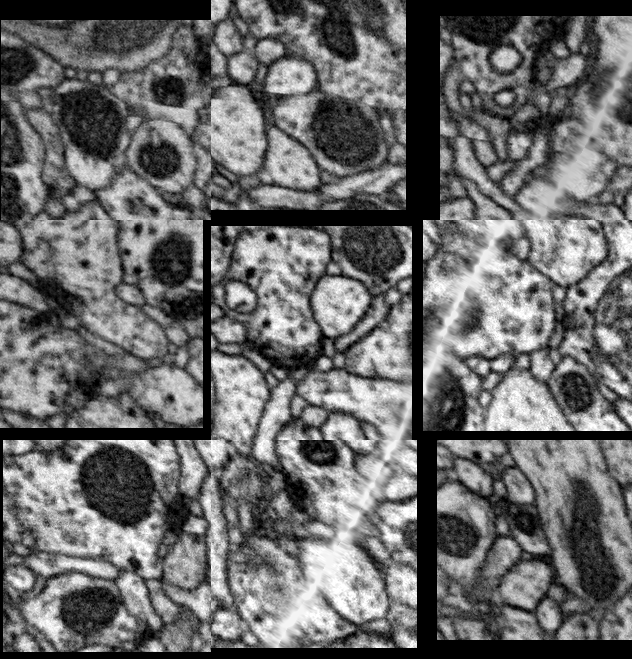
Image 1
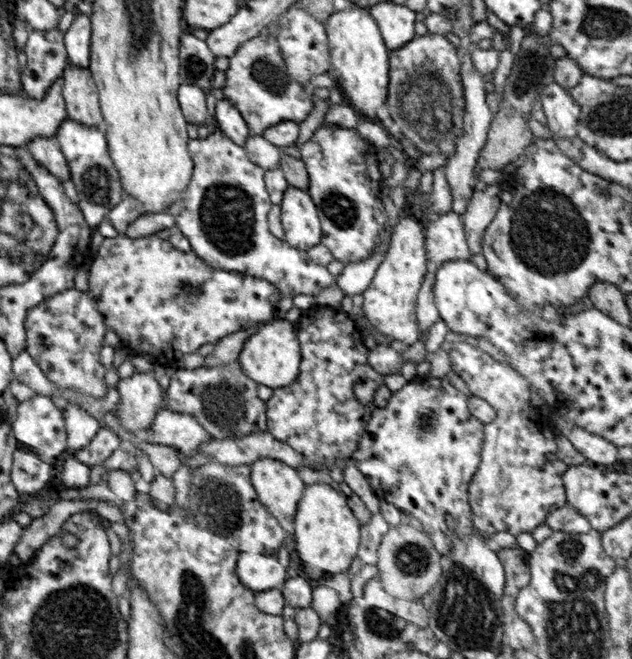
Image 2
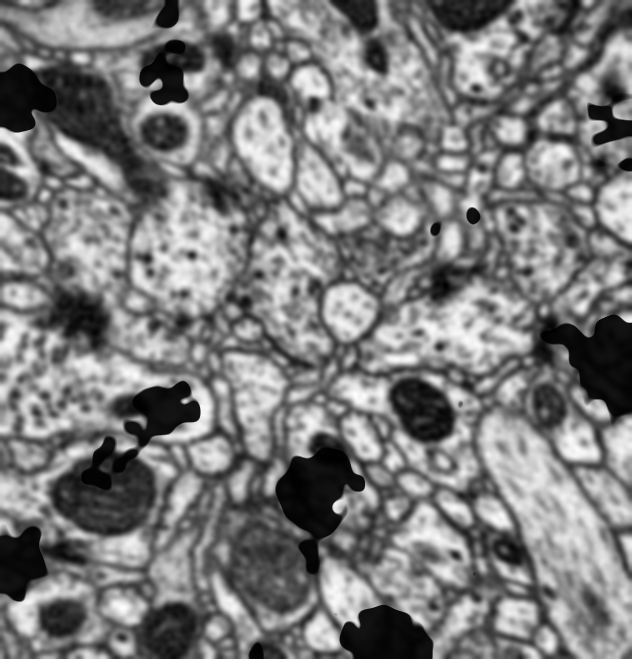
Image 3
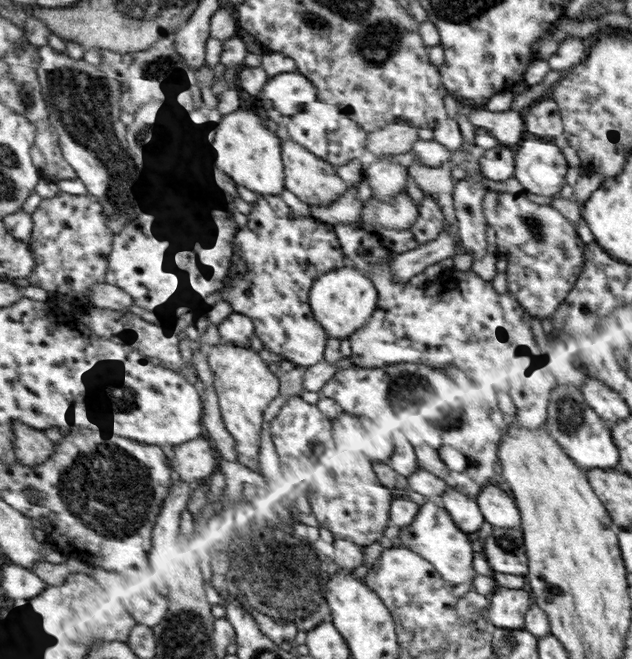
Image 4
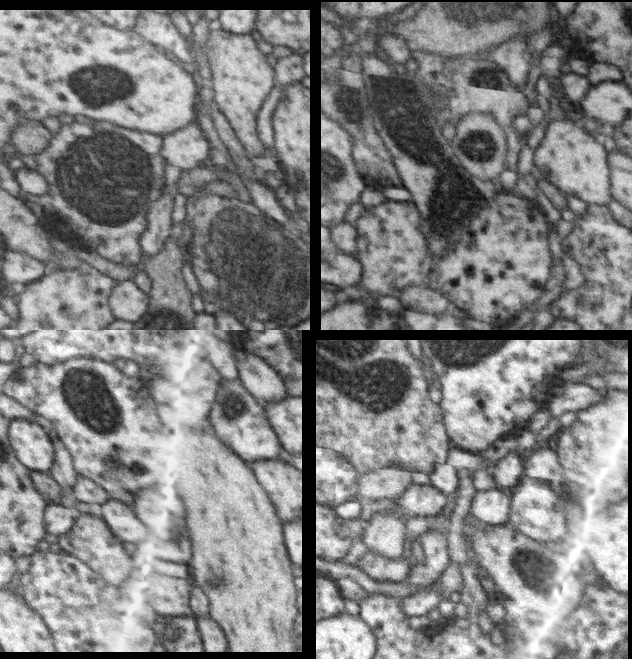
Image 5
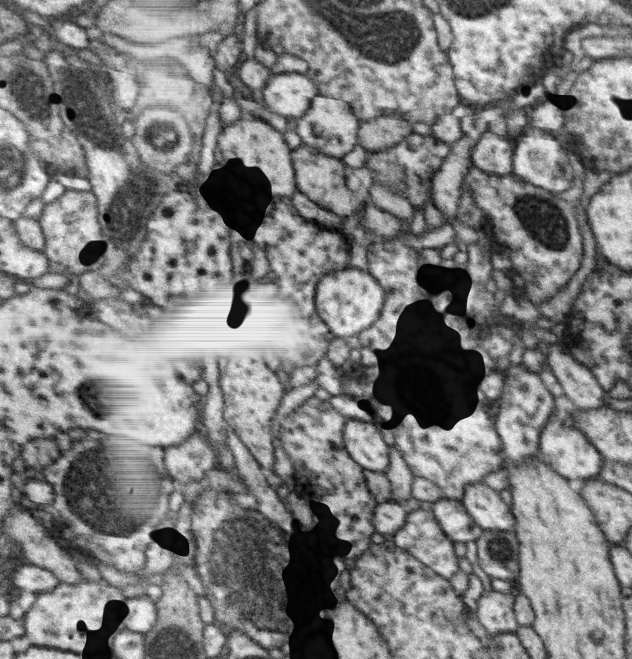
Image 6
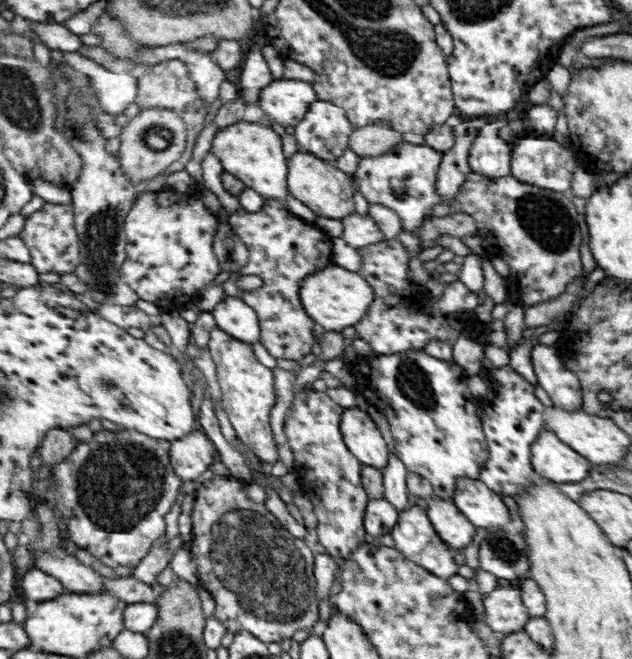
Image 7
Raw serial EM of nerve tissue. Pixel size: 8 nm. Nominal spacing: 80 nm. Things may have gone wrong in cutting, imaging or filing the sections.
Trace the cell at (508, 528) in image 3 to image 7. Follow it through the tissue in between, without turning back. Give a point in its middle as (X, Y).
(485, 507)

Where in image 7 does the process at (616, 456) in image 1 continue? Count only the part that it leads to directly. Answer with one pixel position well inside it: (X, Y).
(617, 514)

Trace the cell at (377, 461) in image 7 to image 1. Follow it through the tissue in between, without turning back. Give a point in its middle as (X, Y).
(344, 431)

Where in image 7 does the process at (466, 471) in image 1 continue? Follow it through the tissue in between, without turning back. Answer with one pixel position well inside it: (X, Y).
(455, 530)

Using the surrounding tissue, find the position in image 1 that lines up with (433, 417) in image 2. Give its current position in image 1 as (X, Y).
(168, 273)

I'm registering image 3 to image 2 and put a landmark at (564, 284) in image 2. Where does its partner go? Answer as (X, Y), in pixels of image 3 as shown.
(77, 454)

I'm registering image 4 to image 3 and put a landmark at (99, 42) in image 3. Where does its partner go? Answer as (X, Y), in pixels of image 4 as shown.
(112, 44)

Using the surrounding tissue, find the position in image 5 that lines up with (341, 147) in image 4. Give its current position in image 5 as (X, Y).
(341, 492)

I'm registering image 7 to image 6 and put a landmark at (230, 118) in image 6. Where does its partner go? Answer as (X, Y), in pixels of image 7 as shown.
(230, 116)

